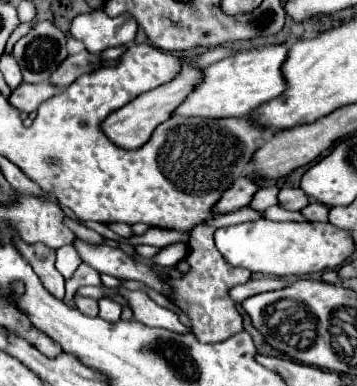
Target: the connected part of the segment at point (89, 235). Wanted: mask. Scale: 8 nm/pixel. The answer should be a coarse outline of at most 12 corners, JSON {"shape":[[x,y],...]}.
{"shape":[[65,220],[75,234],[93,246],[103,244],[103,238],[81,226],[79,222],[73,220]]}

